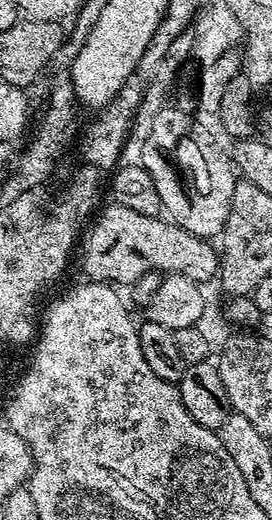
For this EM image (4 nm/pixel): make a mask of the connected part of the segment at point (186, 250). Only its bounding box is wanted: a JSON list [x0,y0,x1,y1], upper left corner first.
[80,203,220,287]

